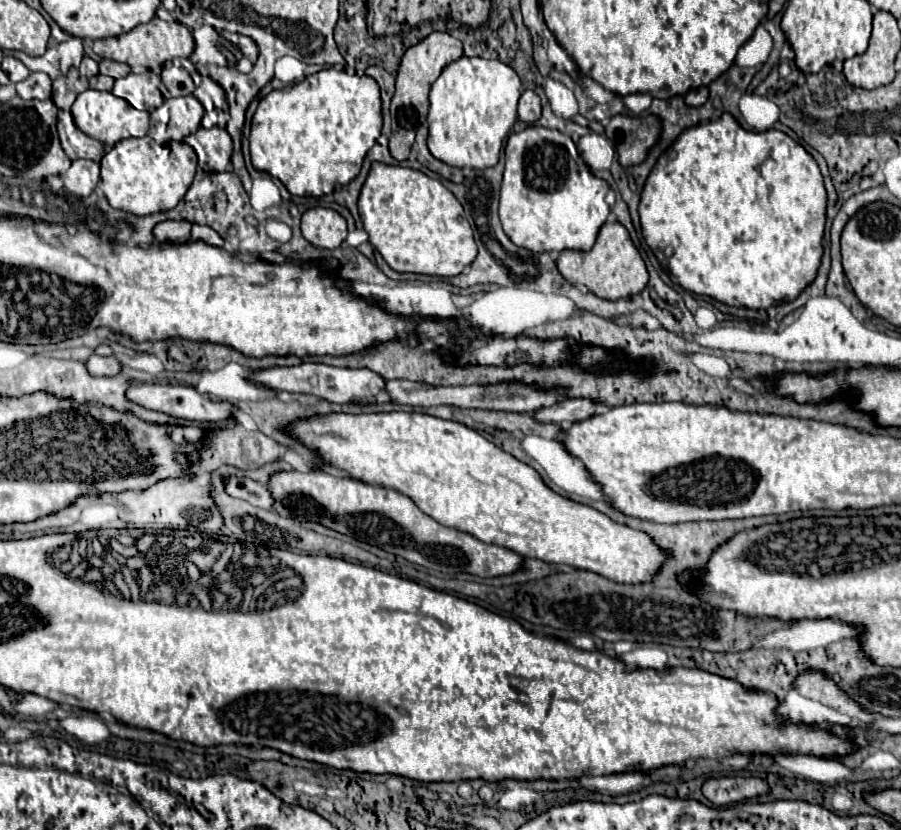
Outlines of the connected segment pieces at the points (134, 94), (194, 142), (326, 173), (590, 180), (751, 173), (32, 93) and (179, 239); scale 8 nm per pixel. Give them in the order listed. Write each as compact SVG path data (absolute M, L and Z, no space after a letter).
M144 71L140 75L126 75L122 79L116 79L114 83L114 95L126 99L134 109L152 111L162 105L164 97L158 89L160 79L152 71Z
M200 127L196 133L187 136L184 142L196 152L198 167L206 172L225 172L233 154L233 142L225 128Z
M322 69L290 89L272 91L260 99L260 105L252 117L250 157L256 171L264 171L274 179L280 179L292 195L322 197L332 193L336 185L348 185L360 173L362 161L380 137L380 131L382 103L378 83L368 75L358 77L346 71Z
M532 125L520 133L512 133L504 149L506 169L500 189L500 221L510 241L532 253L564 249L590 251L598 237L600 227L604 225L610 213L610 207L604 201L606 193L610 191L608 183L592 175L590 167L576 155L576 151L572 151L572 147L568 147L568 143L572 143L572 139L558 133L556 129Z
M724 113L720 119L696 125L686 129L672 147L666 149L666 153L658 159L652 173L648 175L648 181L642 191L640 199L640 223L642 223L642 235L648 243L648 247L654 251L656 259L664 267L664 271L670 275L670 279L680 285L686 291L692 291L696 295L708 295L712 299L718 299L724 305L732 307L748 307L748 309L768 309L778 303L794 301L818 275L820 263L822 263L822 237L824 237L824 225L826 225L826 187L822 181L822 173L814 161L814 157L792 137L788 137L782 131L770 129L770 131L746 131L742 129L736 119L728 113Z
M30 73L28 79L16 83L16 91L22 99L50 99L52 79L46 73Z
M164 221L164 223L156 225L154 235L156 235L156 239L160 239L162 243L182 245L182 243L188 243L190 227L192 227L192 225L190 225L188 221Z

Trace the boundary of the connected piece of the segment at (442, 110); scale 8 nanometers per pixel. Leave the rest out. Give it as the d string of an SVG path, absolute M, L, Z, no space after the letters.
M460 57L444 67L429 92L428 149L436 159L452 167L486 169L500 157L504 139L516 123L516 103L522 83L516 71L502 61Z

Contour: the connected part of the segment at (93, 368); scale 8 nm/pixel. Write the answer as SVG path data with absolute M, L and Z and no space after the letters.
M90 355L86 361L86 367L90 369L90 375L94 375L94 377L114 377L122 371L122 365L114 355L110 355L110 357Z

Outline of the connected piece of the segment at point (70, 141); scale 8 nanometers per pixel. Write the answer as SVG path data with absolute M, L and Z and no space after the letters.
M60 111L58 113L58 133L60 133L60 141L62 141L62 149L66 151L66 155L74 161L74 159L92 159L92 161L100 161L104 155L104 147L100 141L88 137L86 133L82 133L72 119L70 111Z

